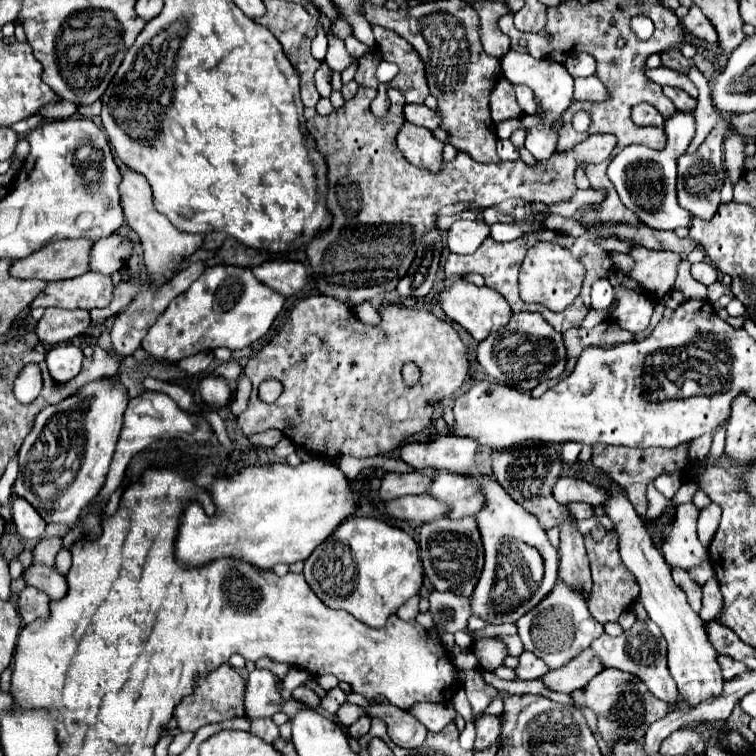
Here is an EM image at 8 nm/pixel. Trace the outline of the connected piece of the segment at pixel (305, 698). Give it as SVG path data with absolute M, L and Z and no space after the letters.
M301 685L297 687L293 692L292 692L292 697L295 700L298 700L300 702L303 702L307 706L311 708L315 708L320 705L321 699L320 697L309 687L305 685Z

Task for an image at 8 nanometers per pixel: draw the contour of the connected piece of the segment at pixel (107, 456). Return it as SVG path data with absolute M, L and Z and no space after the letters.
M103 376L37 414L19 450L19 474L13 490L31 502L45 522L73 526L81 510L99 492L115 452L127 404L127 388L115 376Z

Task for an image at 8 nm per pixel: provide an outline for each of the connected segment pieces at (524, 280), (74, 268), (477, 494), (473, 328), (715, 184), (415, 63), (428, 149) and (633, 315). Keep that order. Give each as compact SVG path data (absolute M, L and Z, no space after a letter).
M539 242L527 252L523 260L519 272L519 296L527 304L543 304L553 312L561 312L572 304L575 296L579 294L583 272L585 272L583 266L577 262L577 258L571 256L571 252L567 252L557 244Z
M57 240L45 248L33 252L25 260L11 264L9 274L13 278L37 278L37 280L69 280L89 270L89 250L93 240Z
M449 472L435 474L427 494L451 506L447 518L473 516L483 506L481 486L475 478L469 476L459 476Z
M457 280L457 282L453 282L453 286L445 288L441 292L439 302L441 302L443 312L451 320L455 320L457 324L461 324L477 342L485 340L485 336L497 332L497 328L503 328L507 324L509 316L513 314L511 308L509 308L509 304L507 304L507 300L499 292L493 292L487 286L475 286L475 284L461 282L461 280Z
M719 122L709 136L705 138L705 142L697 148L695 154L687 156L683 154L679 158L679 174L677 174L677 202L681 204L681 208L689 210L695 218L703 218L709 220L717 208L719 208L719 190L721 184L727 180L725 168L723 168L723 140L725 134L729 132L729 124L727 122Z
M373 26L373 32L381 58L385 62L393 62L399 66L399 74L383 86L397 88L399 92L403 92L407 104L423 104L425 98L429 96L429 88L425 80L425 66L419 54L407 40L403 40L401 36L387 28Z
M405 122L397 134L397 146L409 162L421 168L437 170L441 166L443 142L439 142L427 128Z
M623 284L615 286L615 298L617 298L617 306L611 312L611 318L623 330L629 330L633 334L643 332L649 326L653 314L653 300L645 298L645 294L625 288Z

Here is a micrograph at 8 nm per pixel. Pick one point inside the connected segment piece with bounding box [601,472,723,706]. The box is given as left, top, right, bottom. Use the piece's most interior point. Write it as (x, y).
(691, 658)

